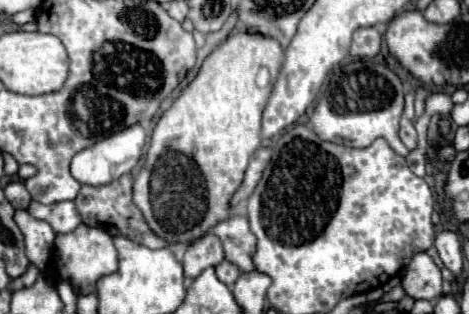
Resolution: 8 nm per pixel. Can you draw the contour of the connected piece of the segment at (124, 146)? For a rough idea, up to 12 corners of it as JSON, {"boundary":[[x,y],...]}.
{"boundary":[[133,124],[81,150],[71,174],[101,186],[129,174],[147,134]]}

